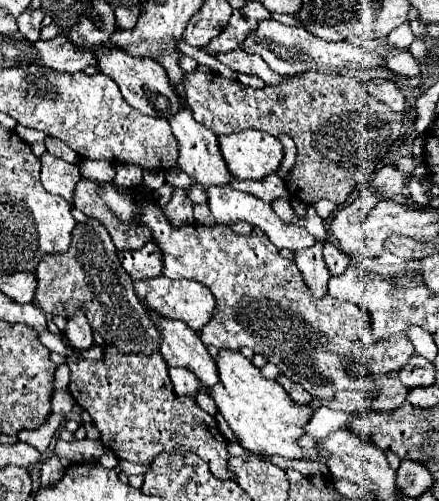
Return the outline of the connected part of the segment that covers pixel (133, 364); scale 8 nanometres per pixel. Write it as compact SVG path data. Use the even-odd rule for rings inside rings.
M106 347L104 359L76 359L68 357L70 385L68 391L76 403L90 413L94 425L102 433L102 443L118 453L120 459L132 463L148 463L162 449L196 453L218 479L232 479L226 469L226 437L218 429L218 421L202 411L192 397L174 393L168 377L168 365L160 353L120 353Z

